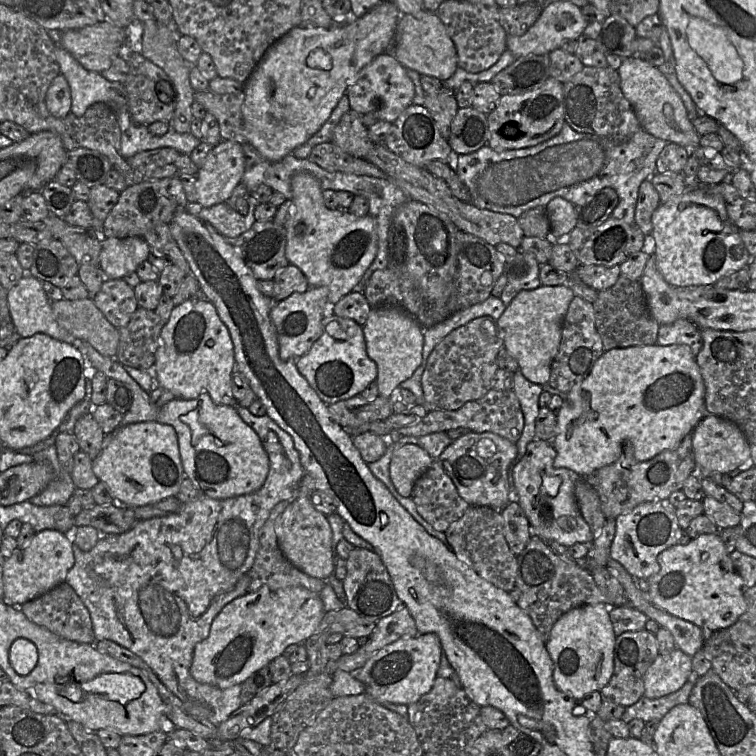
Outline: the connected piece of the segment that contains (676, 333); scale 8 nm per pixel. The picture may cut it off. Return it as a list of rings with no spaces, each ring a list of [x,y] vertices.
[[[678,319],[669,325],[660,325],[656,344],[661,346],[687,345],[695,357],[703,346],[700,328],[687,319]]]

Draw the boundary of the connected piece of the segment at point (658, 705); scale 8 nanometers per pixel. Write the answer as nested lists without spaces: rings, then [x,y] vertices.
[[[693,676],[679,690],[659,698],[641,697],[625,709],[621,719],[626,723],[636,718],[644,722],[661,720],[674,706],[688,703],[695,681]]]

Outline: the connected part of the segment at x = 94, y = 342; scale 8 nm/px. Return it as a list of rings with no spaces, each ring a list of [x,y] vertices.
[[[91,297],[51,302],[58,324],[74,337],[89,343],[101,355],[115,358],[119,330],[95,306]]]

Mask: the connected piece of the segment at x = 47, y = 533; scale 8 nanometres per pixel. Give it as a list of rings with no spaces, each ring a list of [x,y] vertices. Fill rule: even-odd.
[[[46,529],[36,532],[25,546],[17,547],[3,564],[3,602],[20,609],[22,604],[65,582],[68,571],[74,565],[72,545],[69,536],[55,529]]]

